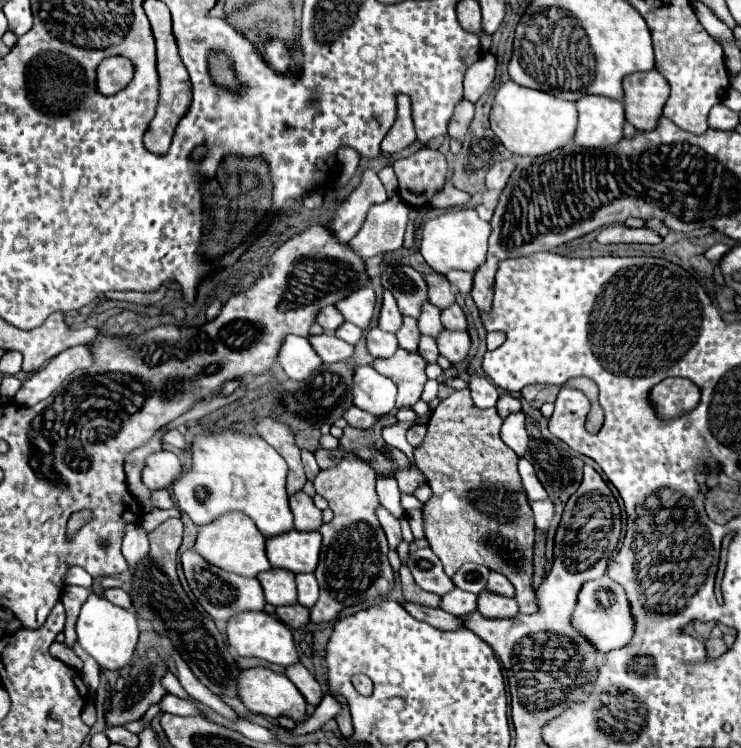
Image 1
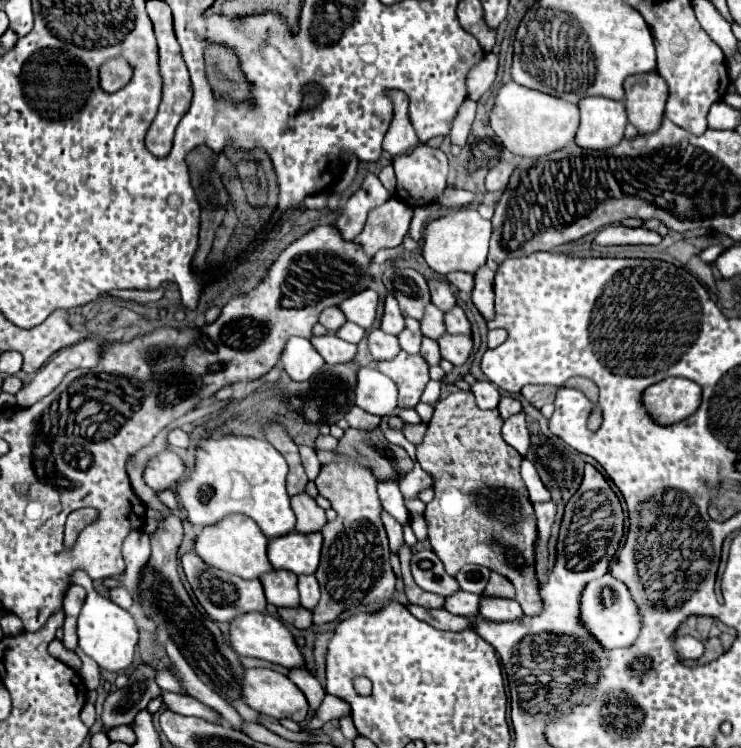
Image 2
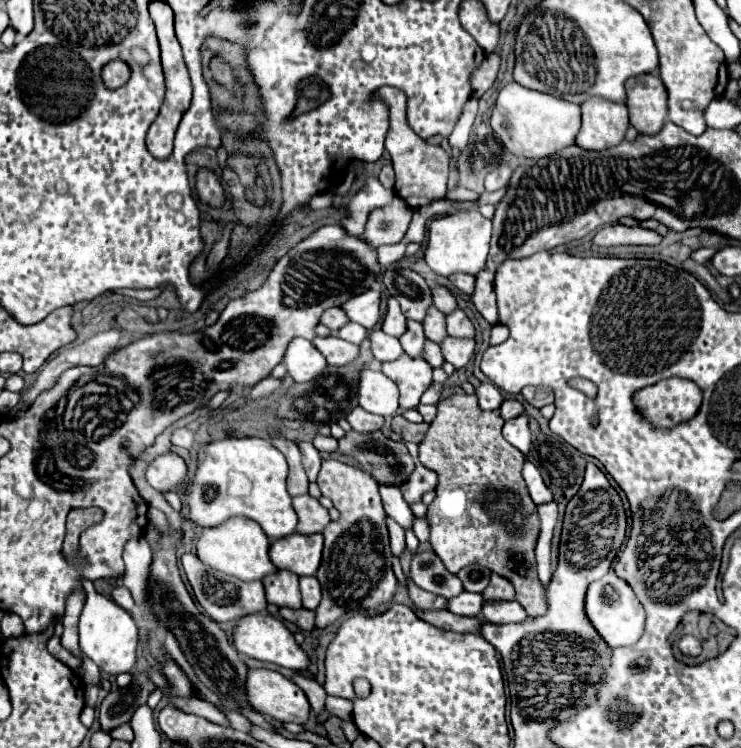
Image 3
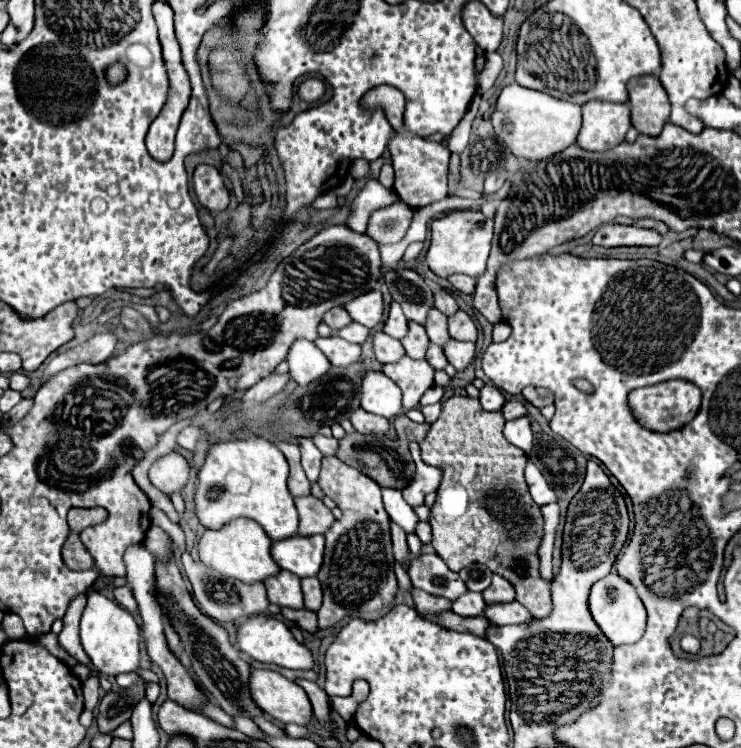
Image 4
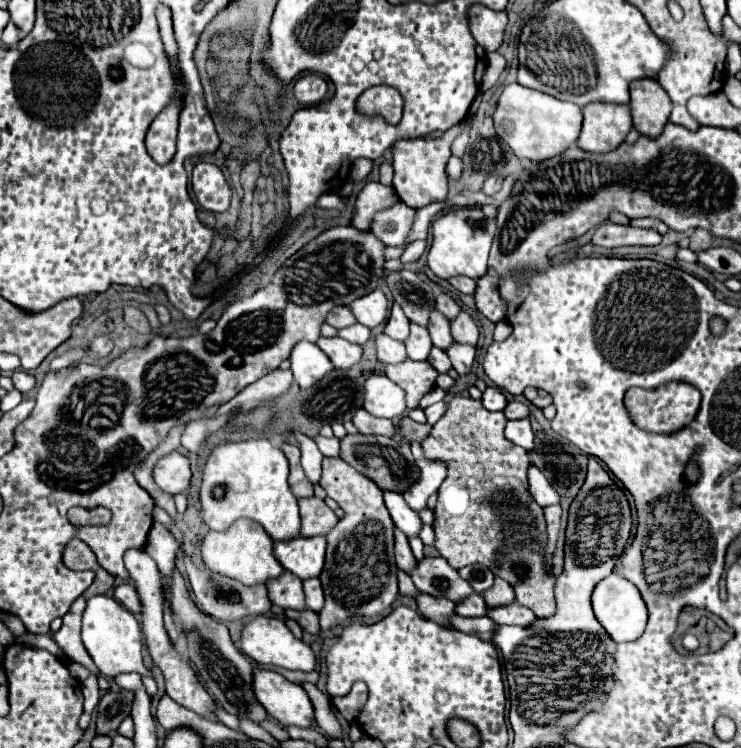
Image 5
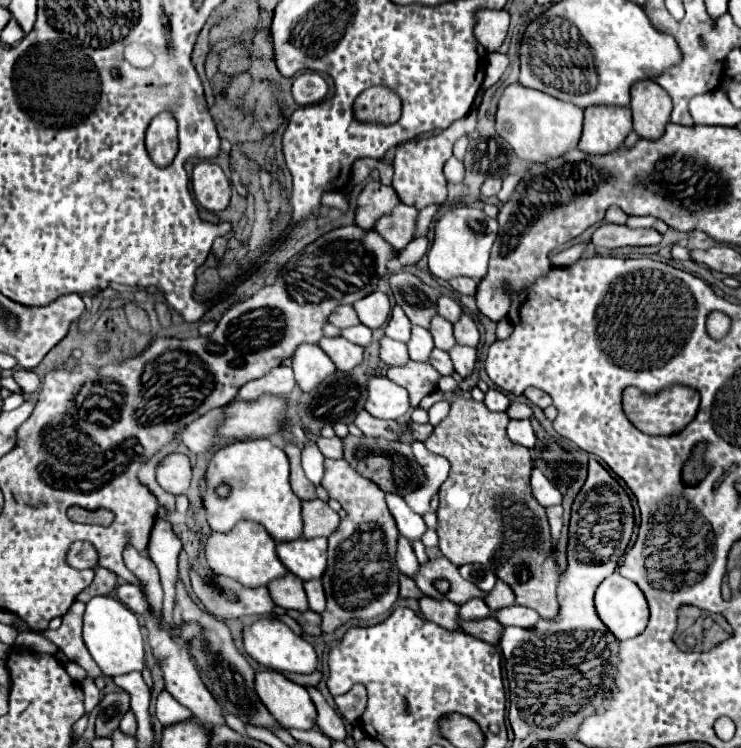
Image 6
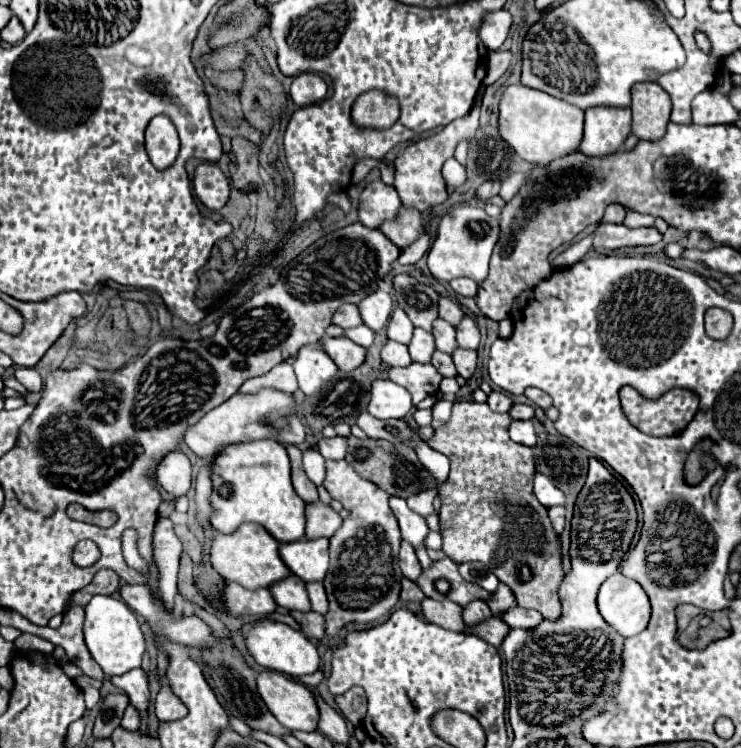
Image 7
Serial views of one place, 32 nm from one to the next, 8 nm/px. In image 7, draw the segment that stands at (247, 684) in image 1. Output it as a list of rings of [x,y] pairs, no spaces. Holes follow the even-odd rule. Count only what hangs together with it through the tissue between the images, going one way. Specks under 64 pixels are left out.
[[[264,670],[258,674],[258,694],[286,730],[316,730],[318,708],[306,686],[280,672]]]

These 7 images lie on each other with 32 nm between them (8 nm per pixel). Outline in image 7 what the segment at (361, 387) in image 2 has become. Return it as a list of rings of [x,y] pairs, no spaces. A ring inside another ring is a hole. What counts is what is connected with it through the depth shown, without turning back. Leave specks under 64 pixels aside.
[[[376,378],[370,386],[368,412],[376,418],[404,418],[412,410],[408,390],[388,378]]]

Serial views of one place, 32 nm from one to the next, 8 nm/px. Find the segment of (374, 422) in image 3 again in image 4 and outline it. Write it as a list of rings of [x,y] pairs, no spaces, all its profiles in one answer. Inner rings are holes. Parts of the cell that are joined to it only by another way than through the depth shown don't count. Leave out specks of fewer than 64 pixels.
[[[356,408],[352,412],[350,422],[356,428],[356,432],[360,432],[360,434],[376,434],[376,432],[382,432],[384,434],[390,428],[390,424],[388,424],[386,418],[376,416],[376,414],[370,414],[370,412],[362,410],[362,408]]]

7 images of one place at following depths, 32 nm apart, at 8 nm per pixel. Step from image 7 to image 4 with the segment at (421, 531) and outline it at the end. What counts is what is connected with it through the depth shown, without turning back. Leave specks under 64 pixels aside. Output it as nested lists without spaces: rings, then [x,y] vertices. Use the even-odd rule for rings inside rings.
[[[382,488],[382,500],[384,500],[384,508],[386,508],[390,520],[394,520],[398,526],[412,532],[418,518],[414,514],[412,506],[408,506],[406,500],[402,498],[402,492],[396,488]]]

